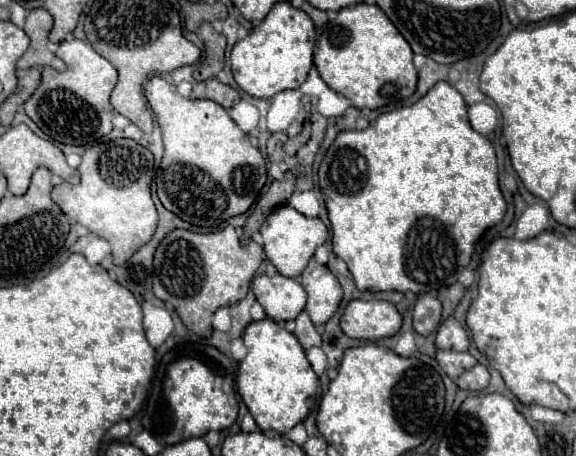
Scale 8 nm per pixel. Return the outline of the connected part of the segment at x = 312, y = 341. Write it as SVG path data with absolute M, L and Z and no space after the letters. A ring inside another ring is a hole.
M302 311L298 317L296 317L296 329L294 329L294 335L298 337L300 345L304 349L310 349L312 345L320 345L322 343L322 337L318 333L318 329L312 325L310 317L306 311Z

